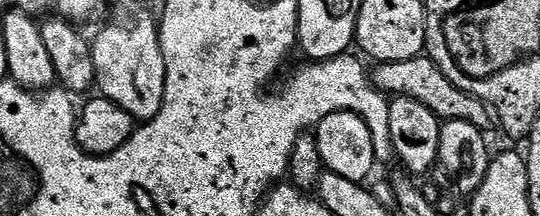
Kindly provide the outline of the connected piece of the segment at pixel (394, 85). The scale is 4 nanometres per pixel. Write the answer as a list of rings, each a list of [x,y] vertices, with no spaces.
[[[426,55],[404,61],[384,61],[374,68],[373,84],[384,95],[408,97],[417,103],[423,103],[429,107],[429,111],[433,111],[433,115],[439,117],[440,122],[464,121],[473,123],[473,127],[484,131],[496,128],[497,118],[491,106],[486,101],[469,95],[469,91],[457,87],[457,83],[453,83],[453,79],[449,79],[449,75],[445,75],[445,71],[441,71],[441,67],[437,67],[437,63]]]

